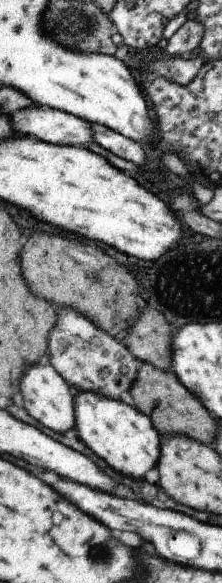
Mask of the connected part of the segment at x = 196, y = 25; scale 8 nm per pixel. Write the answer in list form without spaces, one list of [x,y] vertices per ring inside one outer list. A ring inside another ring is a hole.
[[[188,19],[174,36],[168,40],[166,53],[171,57],[189,57],[194,56],[202,42],[204,36],[204,27],[196,19]]]

